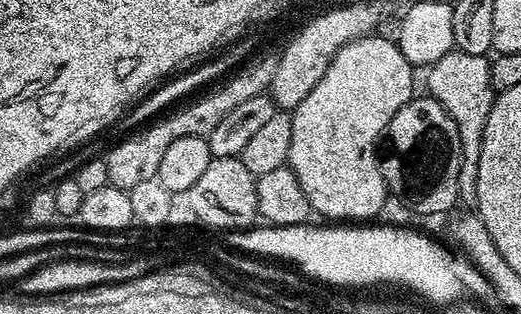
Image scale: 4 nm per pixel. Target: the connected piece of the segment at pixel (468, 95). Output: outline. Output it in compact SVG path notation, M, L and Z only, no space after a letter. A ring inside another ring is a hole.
M456 50L443 54L443 58L439 58L439 62L430 64L427 69L429 75L428 95L439 102L439 106L443 106L443 110L447 110L447 114L451 118L451 122L455 122L455 130L459 134L459 146L461 147L461 165L459 166L459 186L457 187L457 199L463 205L466 204L466 209L473 210L477 207L477 175L479 174L479 150L483 146L483 126L487 126L487 114L491 114L491 106L495 99L495 89L491 82L491 60L489 56L480 56L479 54L467 54L466 52L458 52Z

